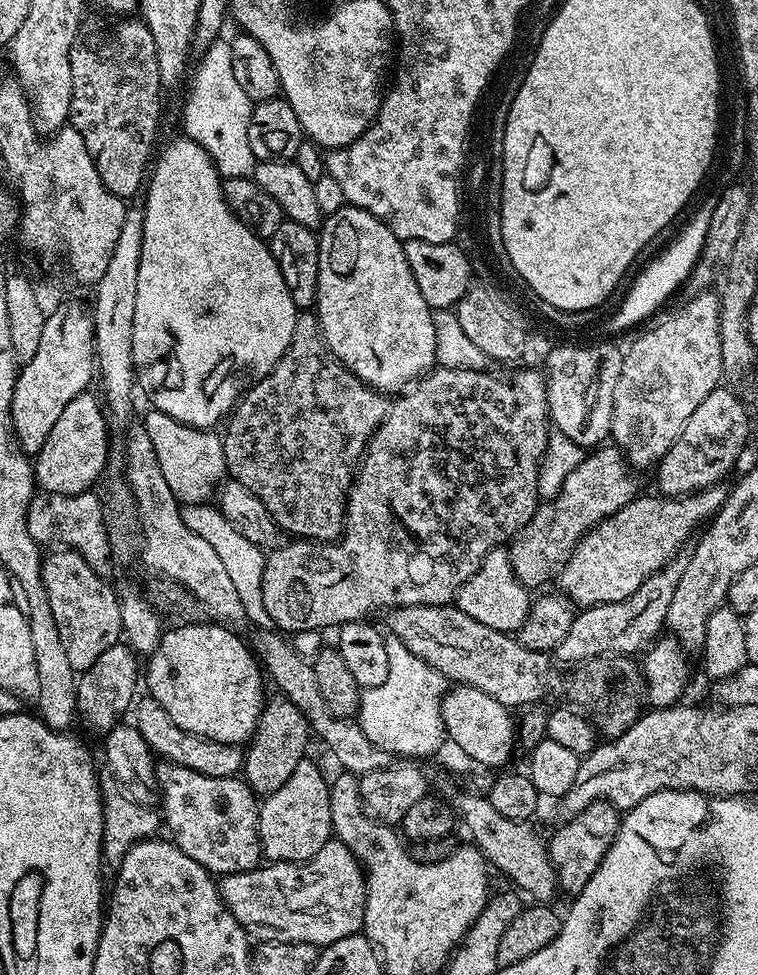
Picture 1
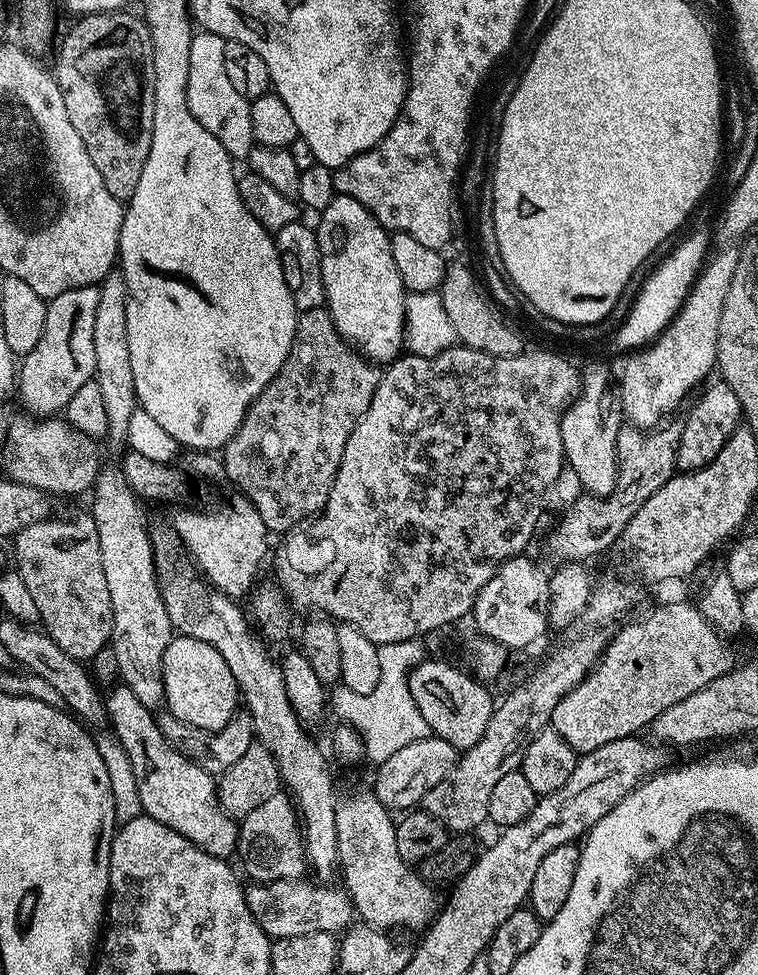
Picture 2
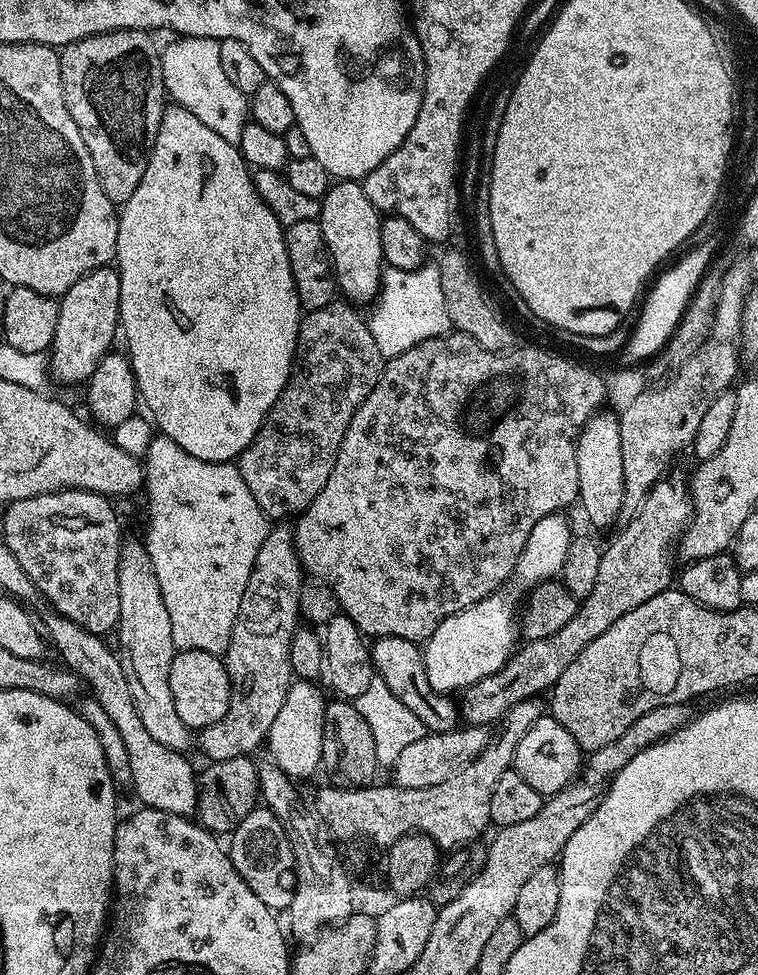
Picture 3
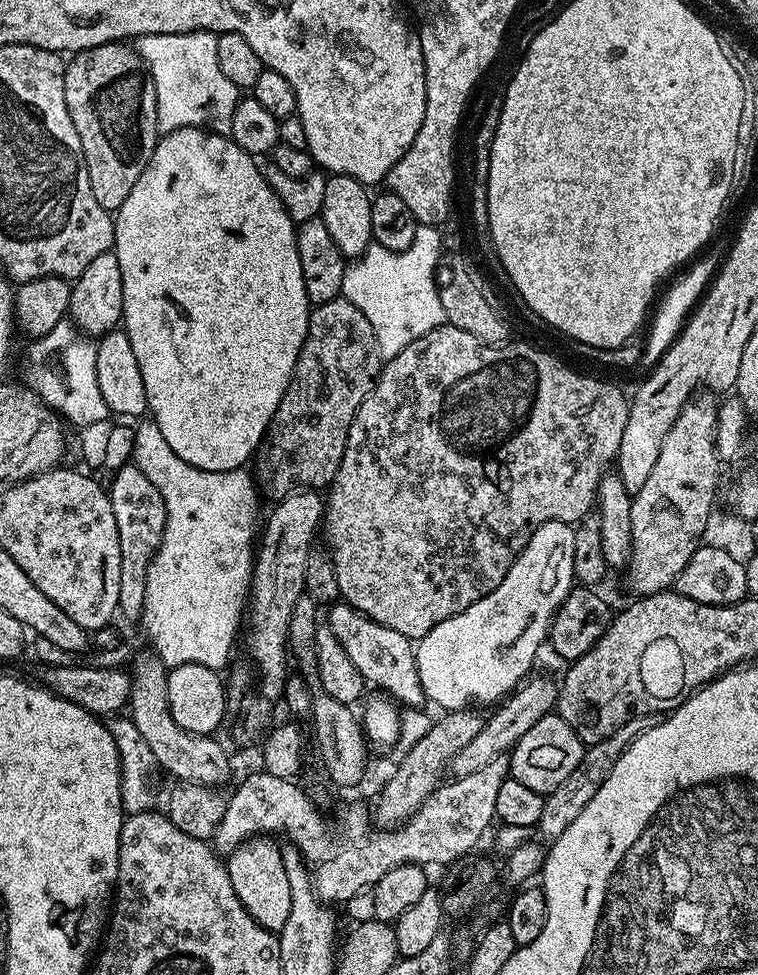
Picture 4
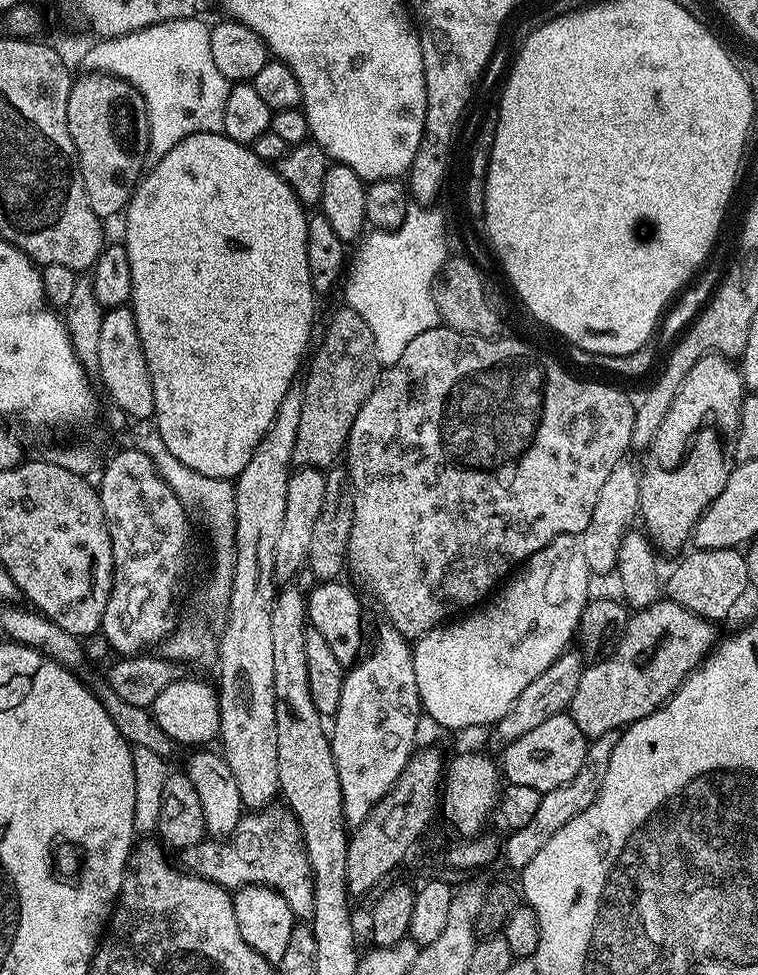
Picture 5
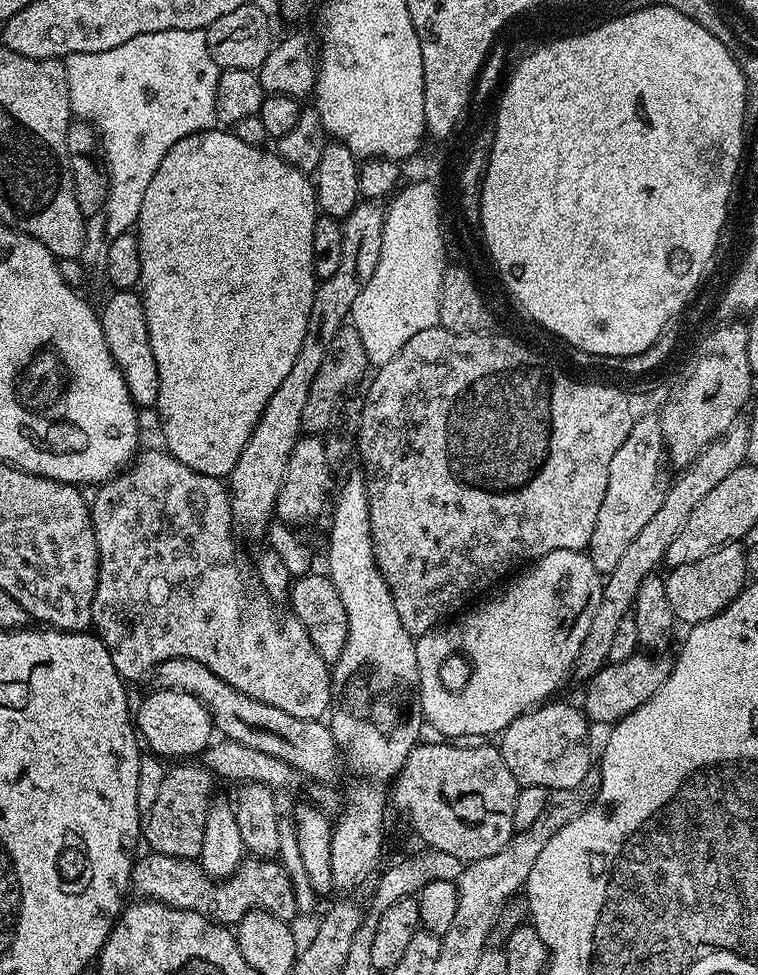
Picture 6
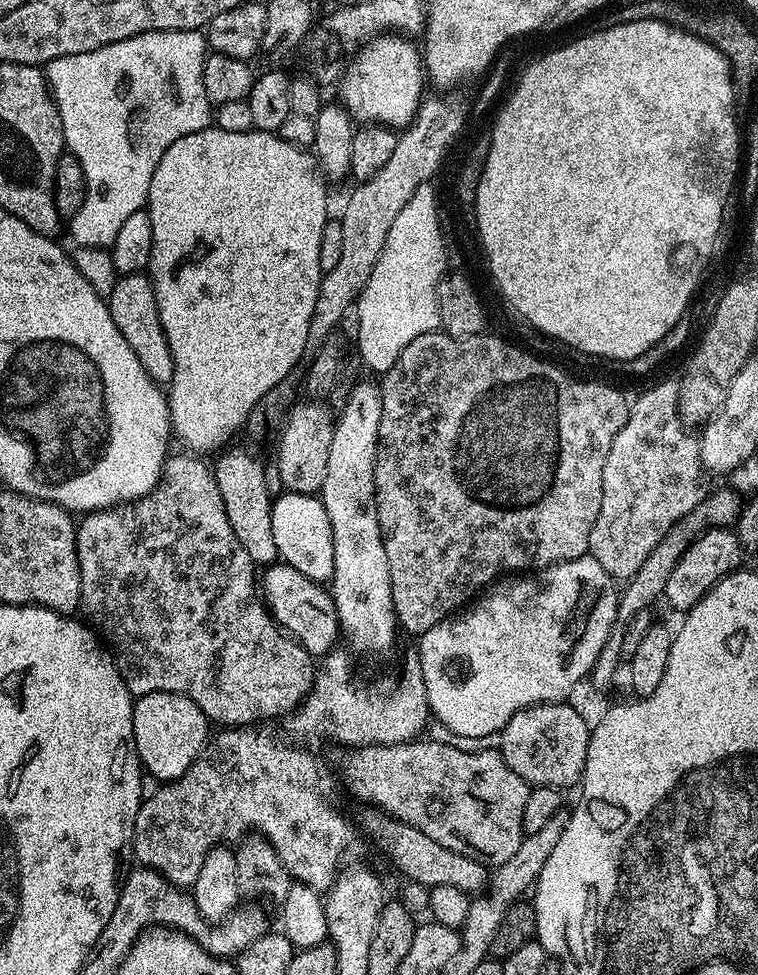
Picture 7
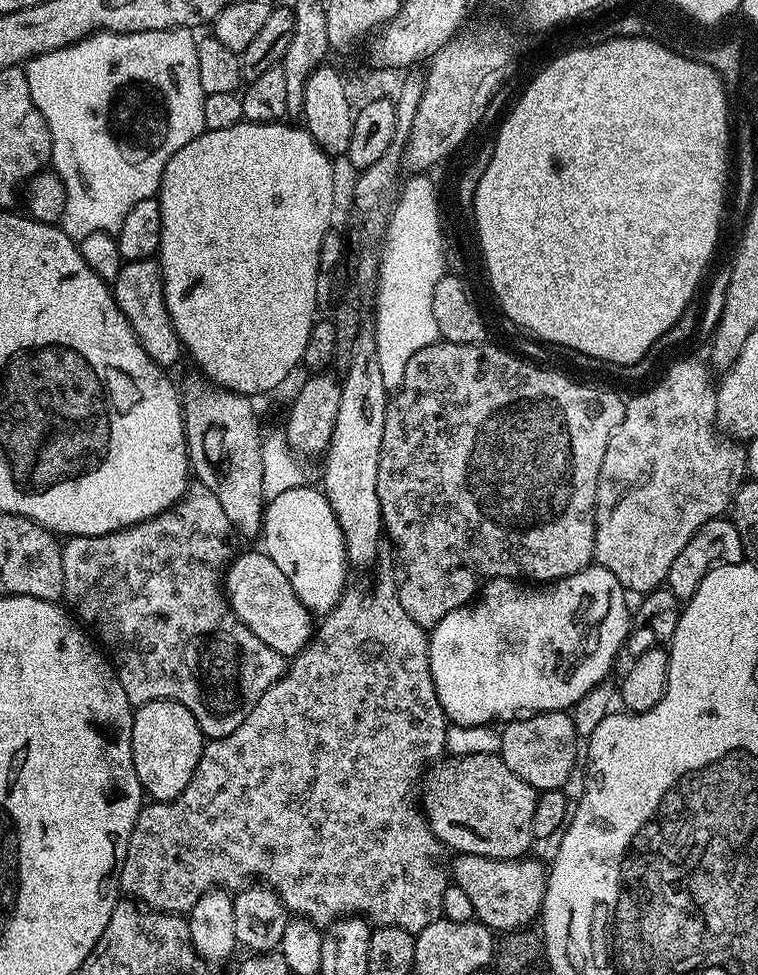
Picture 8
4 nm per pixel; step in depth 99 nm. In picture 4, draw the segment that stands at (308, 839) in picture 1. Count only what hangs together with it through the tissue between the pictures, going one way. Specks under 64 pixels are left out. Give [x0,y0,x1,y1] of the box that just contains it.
[226,834,290,934]

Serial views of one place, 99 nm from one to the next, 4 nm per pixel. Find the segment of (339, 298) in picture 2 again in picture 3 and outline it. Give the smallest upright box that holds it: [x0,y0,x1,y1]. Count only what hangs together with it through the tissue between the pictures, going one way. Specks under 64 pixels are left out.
[318,180,386,301]

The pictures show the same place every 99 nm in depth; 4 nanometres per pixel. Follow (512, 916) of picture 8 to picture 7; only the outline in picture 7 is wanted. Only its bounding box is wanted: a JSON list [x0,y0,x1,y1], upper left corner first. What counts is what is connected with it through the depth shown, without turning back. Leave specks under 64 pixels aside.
[362,808,490,894]

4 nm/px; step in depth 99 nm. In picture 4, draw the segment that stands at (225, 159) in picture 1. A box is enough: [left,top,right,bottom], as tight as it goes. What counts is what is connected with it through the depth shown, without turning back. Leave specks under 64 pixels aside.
[134,32,242,134]

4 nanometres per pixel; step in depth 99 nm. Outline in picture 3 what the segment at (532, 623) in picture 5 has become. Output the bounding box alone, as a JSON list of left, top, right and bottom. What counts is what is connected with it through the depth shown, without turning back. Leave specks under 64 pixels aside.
[422,514,574,694]

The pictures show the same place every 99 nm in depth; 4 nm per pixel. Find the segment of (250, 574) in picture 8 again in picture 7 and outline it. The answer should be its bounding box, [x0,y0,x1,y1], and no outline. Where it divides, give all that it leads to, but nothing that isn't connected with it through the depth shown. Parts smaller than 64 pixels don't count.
[258,562,341,658]

